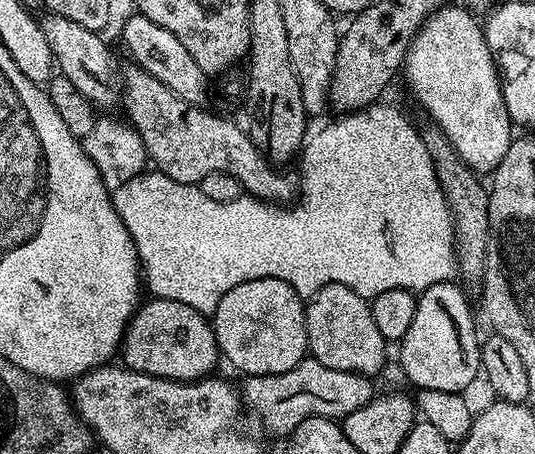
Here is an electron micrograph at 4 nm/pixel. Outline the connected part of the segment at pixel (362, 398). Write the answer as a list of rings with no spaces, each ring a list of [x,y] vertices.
[[[311,358],[298,362],[294,370],[269,376],[249,376],[243,382],[243,403],[247,407],[249,404],[256,411],[257,418],[281,438],[291,434],[297,426],[306,422],[306,418],[326,418],[340,422],[374,399],[373,381],[369,377],[346,370],[330,370],[330,366],[322,366],[322,362]]]

